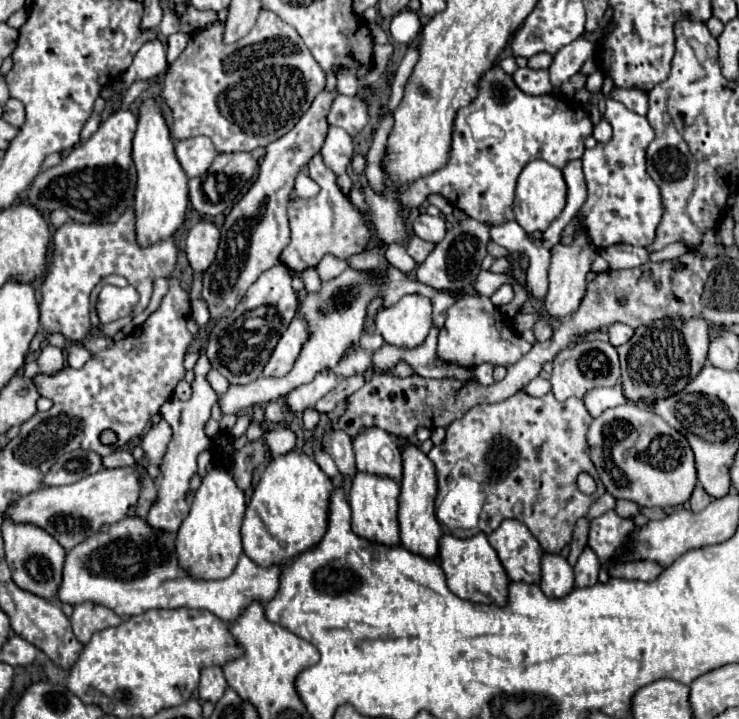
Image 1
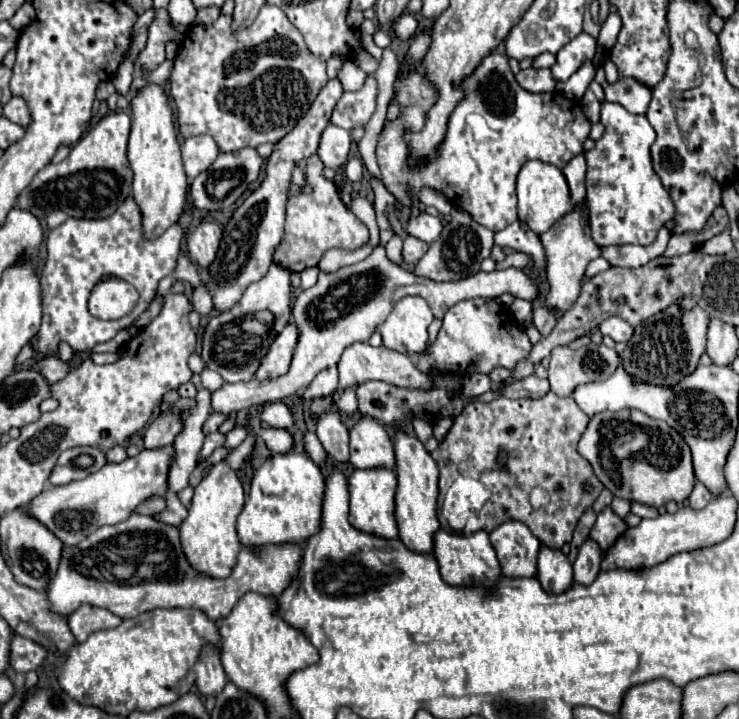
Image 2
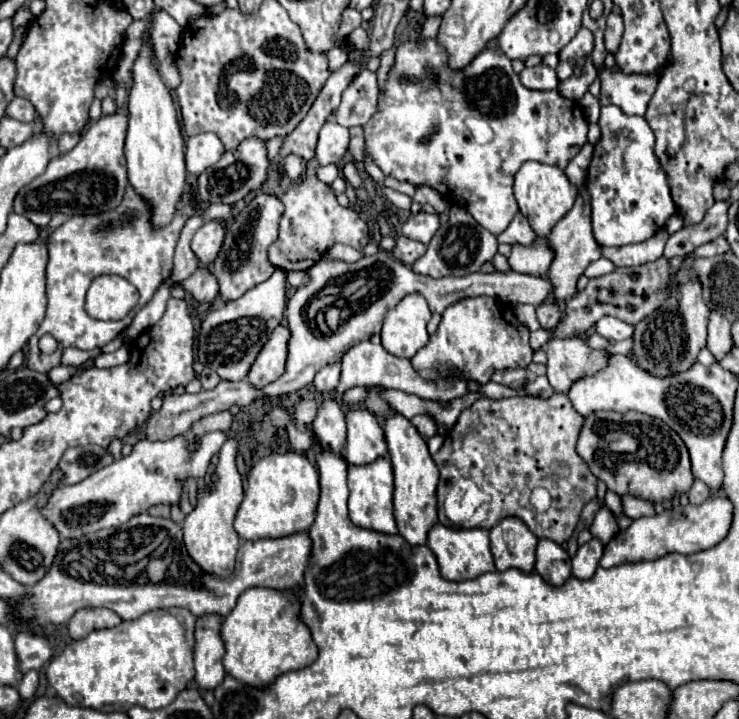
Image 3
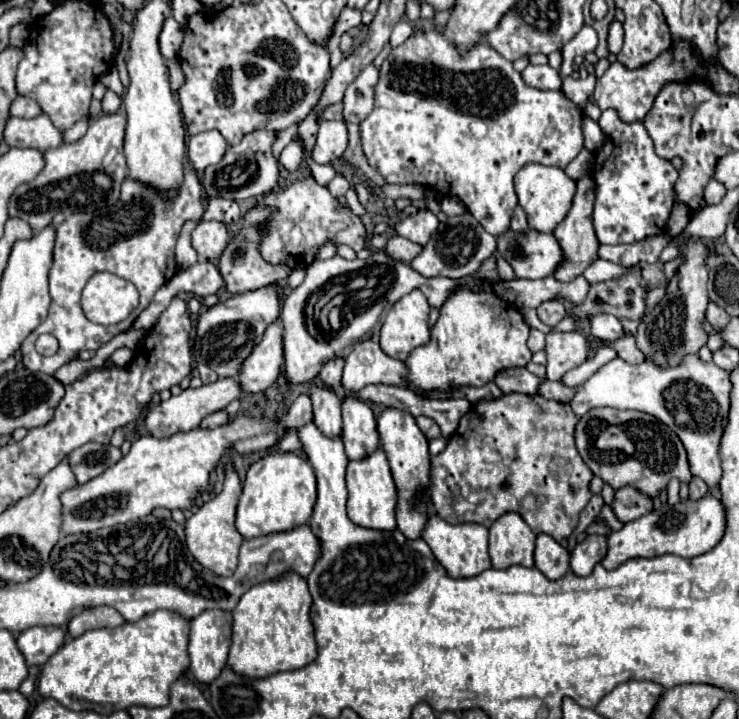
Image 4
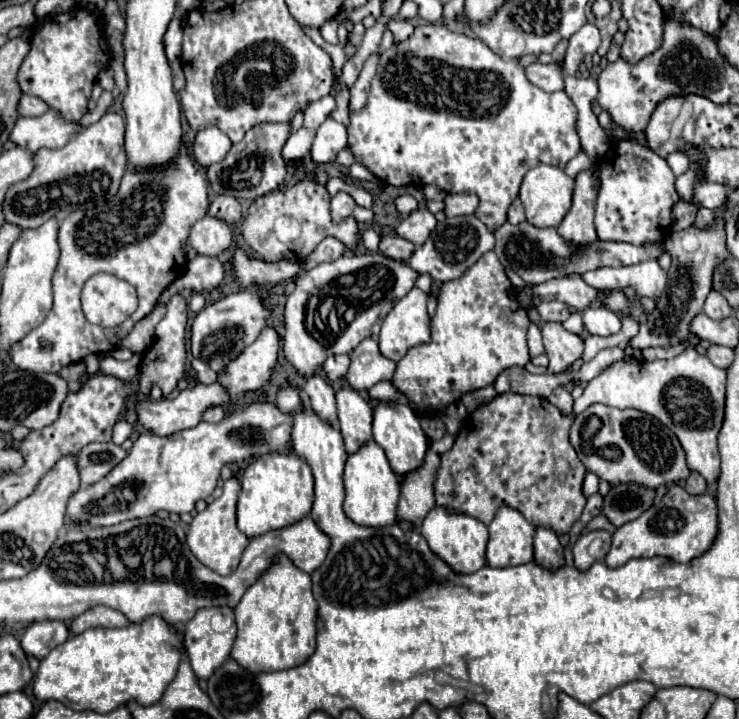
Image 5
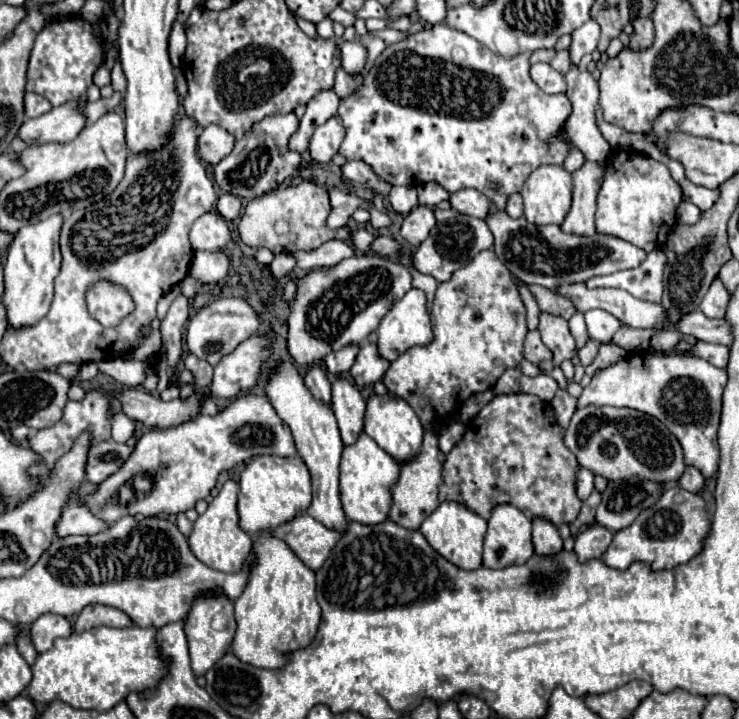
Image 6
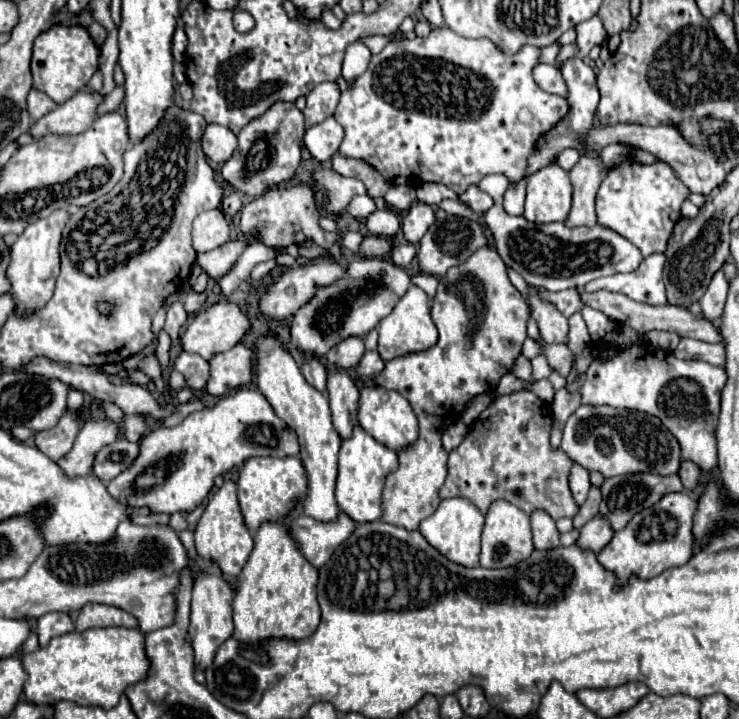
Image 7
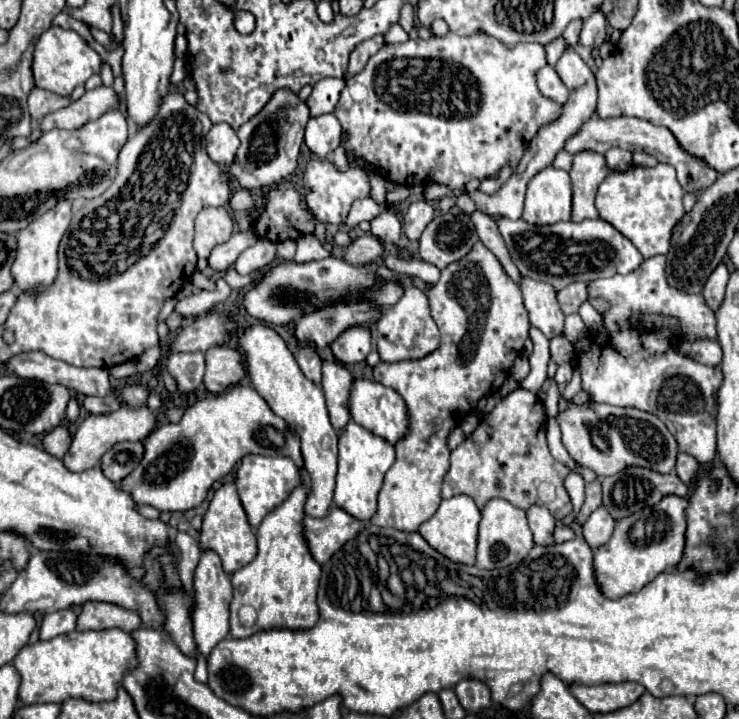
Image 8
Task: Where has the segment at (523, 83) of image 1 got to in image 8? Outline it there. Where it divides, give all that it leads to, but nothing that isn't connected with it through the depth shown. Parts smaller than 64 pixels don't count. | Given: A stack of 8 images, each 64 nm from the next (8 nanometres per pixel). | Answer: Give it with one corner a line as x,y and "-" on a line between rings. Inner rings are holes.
552,66
540,68
536,74
536,80
538,80
538,88
544,96
548,96
560,104
564,104
568,100
568,88
564,88
564,82
560,80
558,72

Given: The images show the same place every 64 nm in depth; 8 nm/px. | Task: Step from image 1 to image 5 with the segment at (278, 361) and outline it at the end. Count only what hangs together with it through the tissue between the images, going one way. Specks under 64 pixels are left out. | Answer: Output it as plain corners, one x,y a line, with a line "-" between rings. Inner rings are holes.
266,326
254,344
228,364
224,374
218,374
218,382
224,384
232,398
242,392
254,392
270,382
280,350
280,336
272,326

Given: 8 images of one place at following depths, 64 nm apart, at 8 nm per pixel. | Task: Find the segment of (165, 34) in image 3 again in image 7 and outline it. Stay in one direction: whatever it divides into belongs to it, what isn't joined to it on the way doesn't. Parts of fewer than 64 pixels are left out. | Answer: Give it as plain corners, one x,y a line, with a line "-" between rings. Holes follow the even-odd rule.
176,28
174,32
174,38
172,38
172,56
176,62
182,62
184,60
184,52
186,52
186,44
188,44
188,38
184,34
184,28

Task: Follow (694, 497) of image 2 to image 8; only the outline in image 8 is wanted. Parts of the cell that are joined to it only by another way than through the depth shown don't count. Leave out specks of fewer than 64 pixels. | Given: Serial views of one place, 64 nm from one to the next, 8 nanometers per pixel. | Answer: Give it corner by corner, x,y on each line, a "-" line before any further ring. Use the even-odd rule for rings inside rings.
680,454
678,456
678,464
676,464
676,472
678,472
680,480
686,486
690,486
694,476
696,476
696,472
698,472
698,462
692,456
688,456
688,454

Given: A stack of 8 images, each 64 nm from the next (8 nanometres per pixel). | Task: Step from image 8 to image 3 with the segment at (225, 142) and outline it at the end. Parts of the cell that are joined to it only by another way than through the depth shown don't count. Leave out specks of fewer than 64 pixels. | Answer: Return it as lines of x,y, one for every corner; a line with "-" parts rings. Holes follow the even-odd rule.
212,132
196,134
186,140
186,170
192,176
198,176
212,164
220,160
224,152
224,146
220,144
220,138

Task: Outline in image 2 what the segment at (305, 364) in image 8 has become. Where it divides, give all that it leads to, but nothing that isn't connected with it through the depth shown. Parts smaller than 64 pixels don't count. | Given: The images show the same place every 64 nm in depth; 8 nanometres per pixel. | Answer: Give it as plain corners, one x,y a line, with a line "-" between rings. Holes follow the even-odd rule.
332,408
316,422
316,436
320,438
324,450
336,464
350,462
350,446
348,446
348,430
344,428
342,416

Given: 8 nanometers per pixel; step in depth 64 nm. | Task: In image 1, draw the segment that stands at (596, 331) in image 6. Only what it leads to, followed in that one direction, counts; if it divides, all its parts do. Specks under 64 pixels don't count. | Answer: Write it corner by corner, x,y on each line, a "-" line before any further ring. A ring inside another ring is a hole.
612,324
610,328
608,328
608,336
610,336
610,344
612,346
622,346
622,344
626,344
630,338
632,338
632,334
634,334
634,330
630,328
630,326
626,326
626,324

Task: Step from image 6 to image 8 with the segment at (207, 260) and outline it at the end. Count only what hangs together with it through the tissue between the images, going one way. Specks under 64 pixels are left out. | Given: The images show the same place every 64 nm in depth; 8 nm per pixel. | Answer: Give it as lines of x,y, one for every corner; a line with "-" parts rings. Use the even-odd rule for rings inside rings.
246,230
246,232
236,232
232,234
232,238
220,246
216,246
208,258
208,266
216,272
226,272
234,262
236,258
246,250
250,248
254,242
256,242
256,234
252,230

